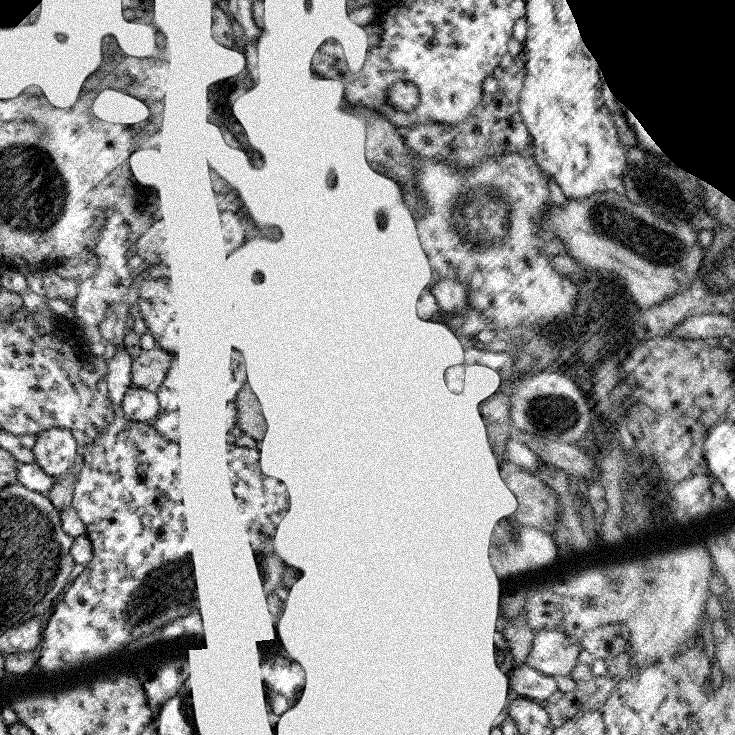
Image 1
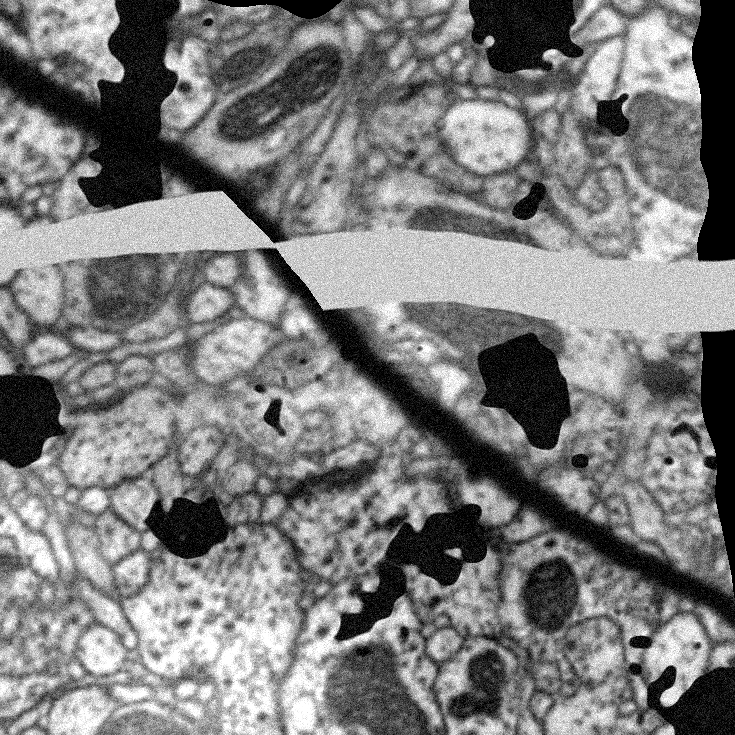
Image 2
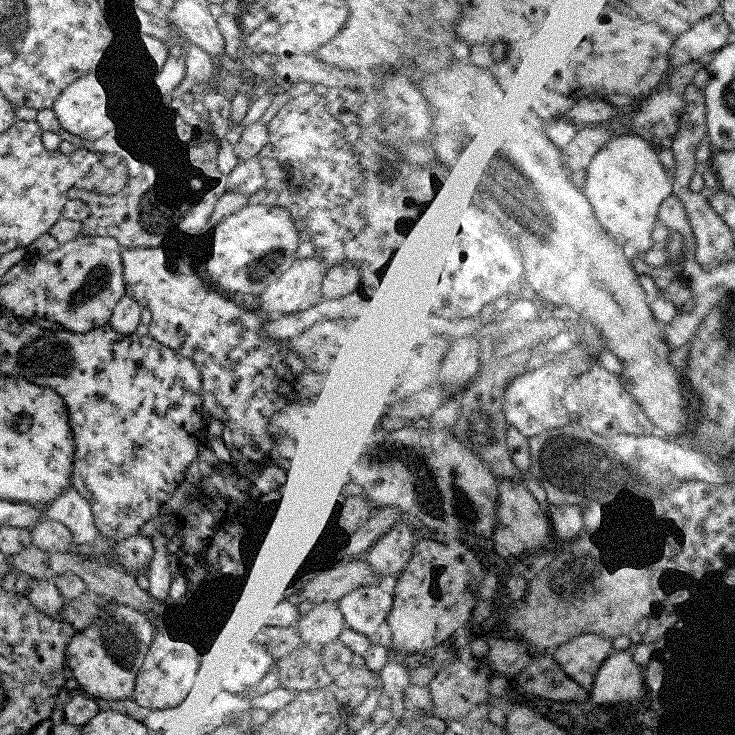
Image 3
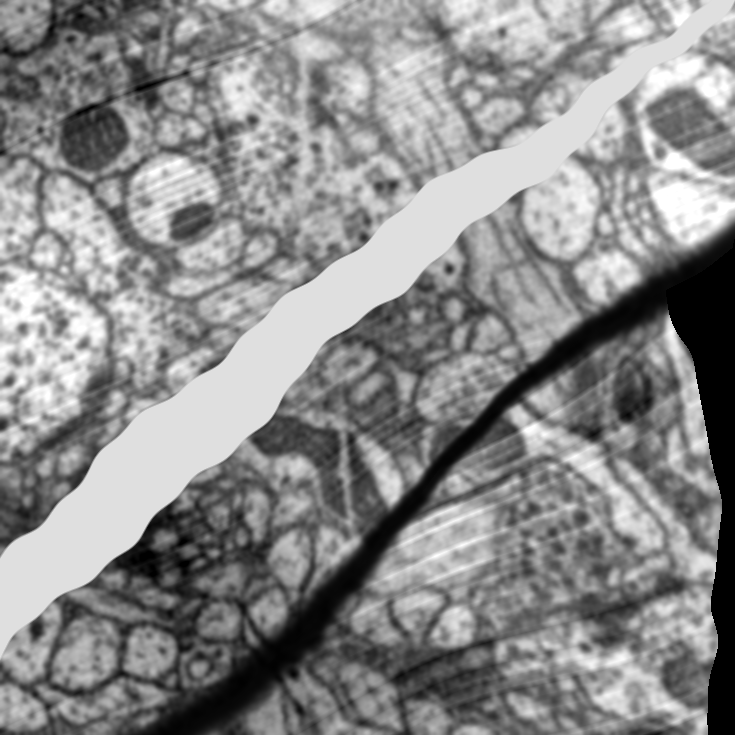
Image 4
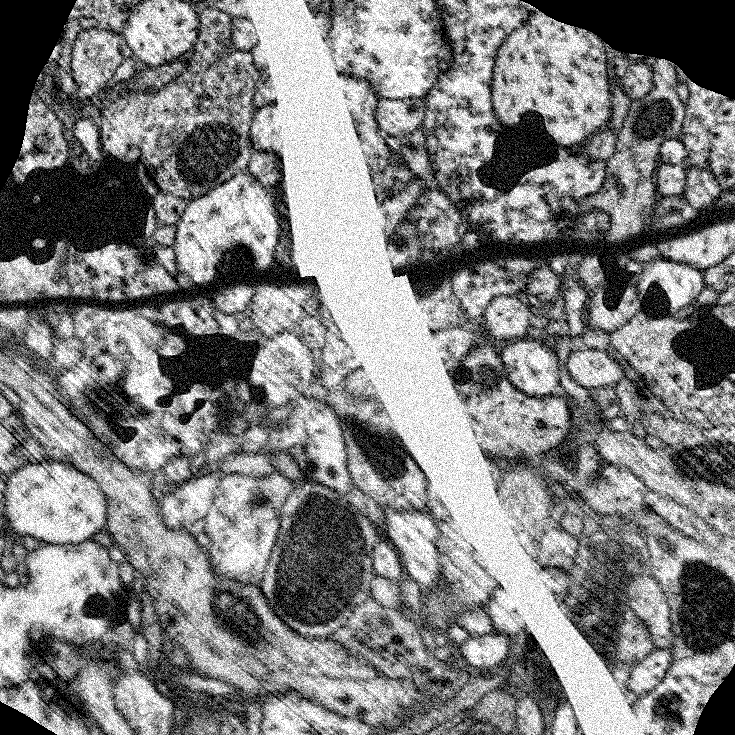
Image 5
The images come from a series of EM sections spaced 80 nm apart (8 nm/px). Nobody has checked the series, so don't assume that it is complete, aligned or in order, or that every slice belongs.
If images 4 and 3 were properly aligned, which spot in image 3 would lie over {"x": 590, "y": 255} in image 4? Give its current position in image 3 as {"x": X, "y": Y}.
{"x": 652, "y": 235}

